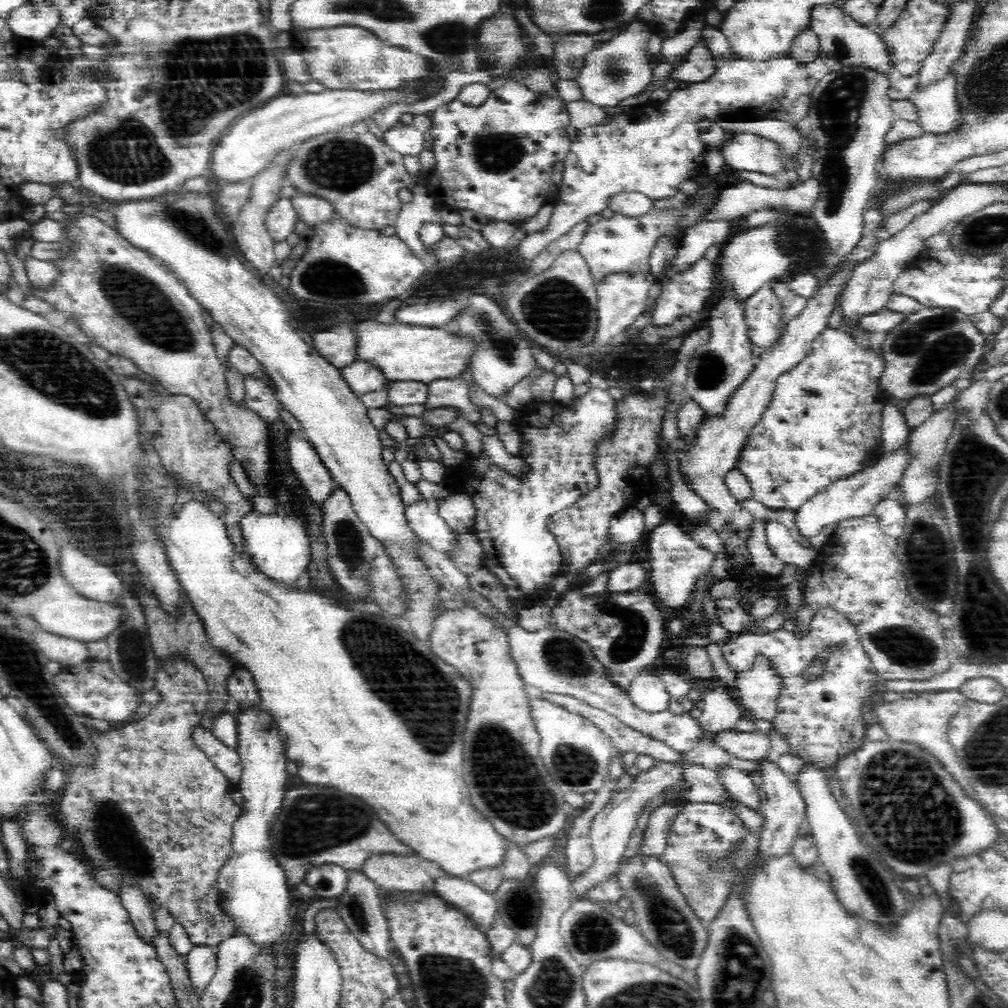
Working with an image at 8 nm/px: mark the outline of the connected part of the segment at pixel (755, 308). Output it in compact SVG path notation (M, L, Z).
M770 285L761 287L758 292L746 299L746 322L748 336L753 346L776 350L788 330L784 321L785 309Z

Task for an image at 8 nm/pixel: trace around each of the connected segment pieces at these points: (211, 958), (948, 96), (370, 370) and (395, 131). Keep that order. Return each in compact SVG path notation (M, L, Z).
M194 944L186 954L188 972L196 988L203 989L214 978L219 965L216 948L211 944Z
M951 70L946 78L938 84L934 84L932 88L928 88L926 92L916 92L910 95L910 100L917 106L920 111L919 125L924 132L934 134L936 136L949 135L959 133L965 124L963 124L963 112L957 97L957 78Z
M359 359L354 365L343 368L341 373L357 395L386 389L389 385L382 369L370 360Z
M401 122L383 132L386 145L402 156L418 156L424 150L424 144L428 139L429 137L413 124Z

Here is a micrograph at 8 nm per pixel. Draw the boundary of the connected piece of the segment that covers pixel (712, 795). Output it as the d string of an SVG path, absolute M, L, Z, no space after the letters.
M690 767L684 781L693 784L692 790L681 796L684 802L724 803L729 796L720 784L719 776L710 770L703 770L702 767Z

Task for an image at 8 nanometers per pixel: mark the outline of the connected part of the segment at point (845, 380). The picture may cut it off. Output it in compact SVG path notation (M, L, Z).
M841 328L825 329L814 338L812 351L804 360L776 378L772 400L740 455L737 469L752 487L750 495L770 508L795 510L840 477L862 470L865 461L876 457L882 438L881 410L887 403L887 394L878 384L884 369L885 364L875 354L863 352Z

